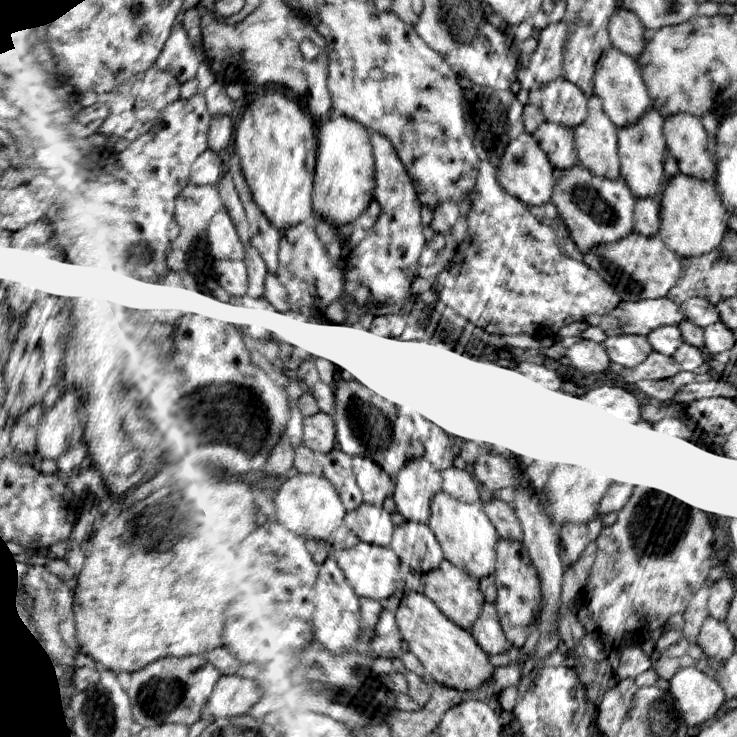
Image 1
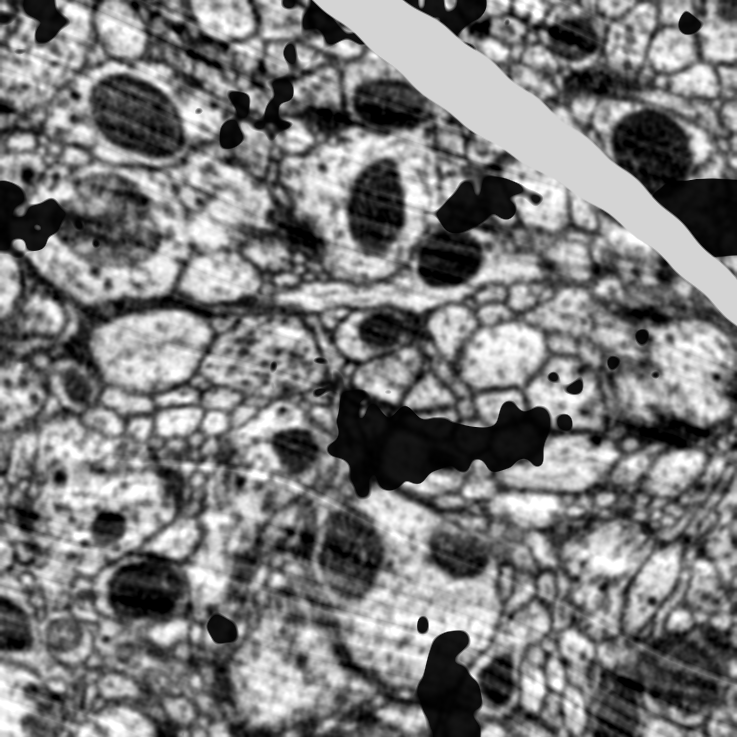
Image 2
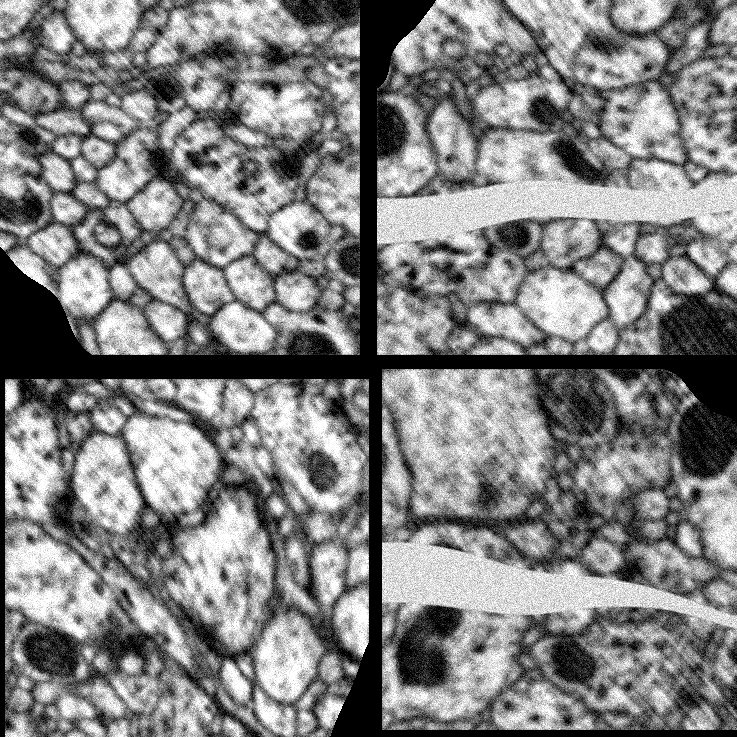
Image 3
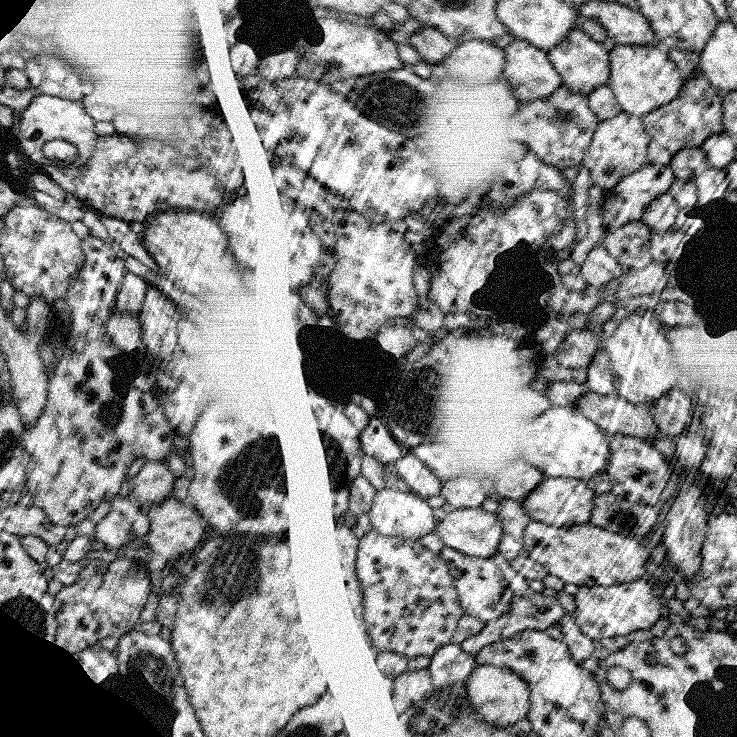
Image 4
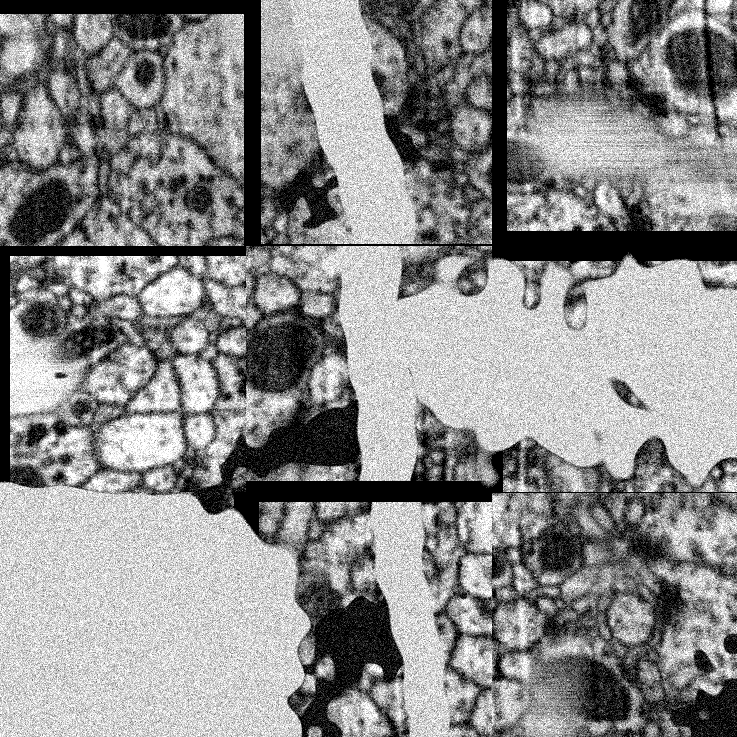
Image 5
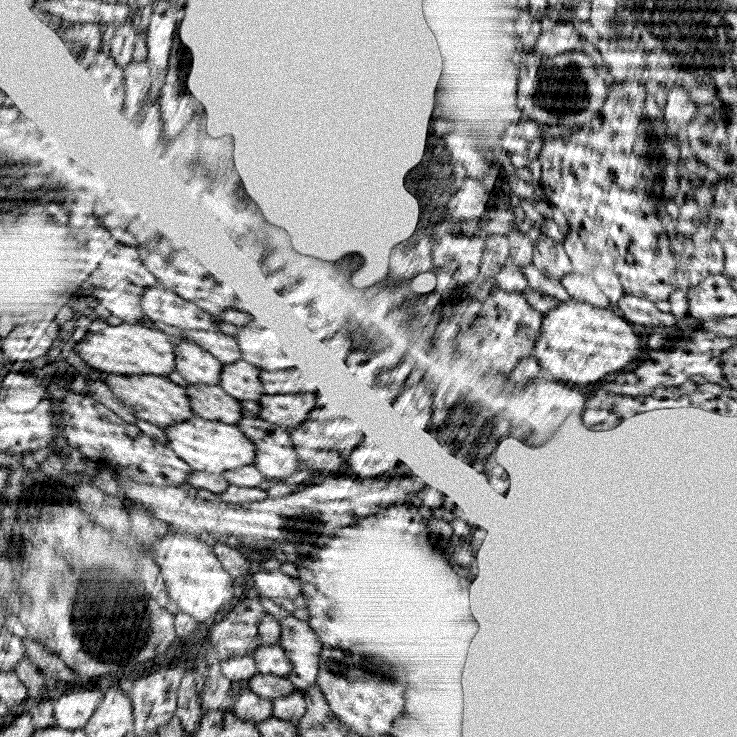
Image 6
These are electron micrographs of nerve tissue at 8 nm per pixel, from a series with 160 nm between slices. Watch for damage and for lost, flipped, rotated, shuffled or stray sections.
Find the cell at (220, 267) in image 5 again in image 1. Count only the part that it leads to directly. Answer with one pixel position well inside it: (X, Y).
(311, 505)

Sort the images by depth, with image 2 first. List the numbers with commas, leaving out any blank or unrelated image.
2, 6, 1, 4, 3, 5

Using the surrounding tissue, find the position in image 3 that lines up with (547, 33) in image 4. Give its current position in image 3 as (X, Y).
(242, 323)

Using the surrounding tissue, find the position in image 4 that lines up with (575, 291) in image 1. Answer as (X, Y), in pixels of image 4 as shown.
(559, 198)

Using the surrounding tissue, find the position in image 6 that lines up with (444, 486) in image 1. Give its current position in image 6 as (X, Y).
(244, 457)

